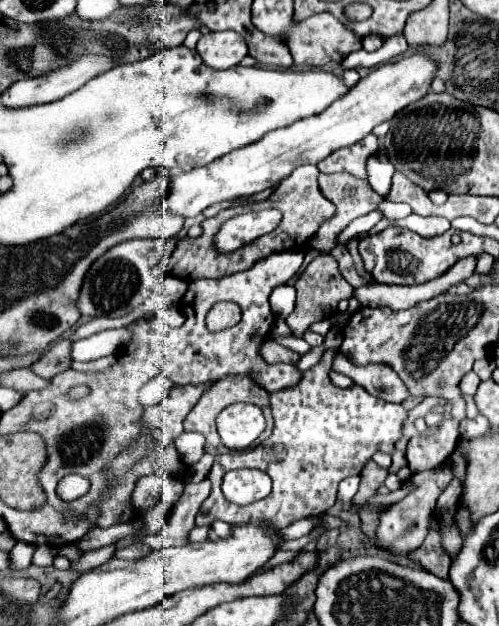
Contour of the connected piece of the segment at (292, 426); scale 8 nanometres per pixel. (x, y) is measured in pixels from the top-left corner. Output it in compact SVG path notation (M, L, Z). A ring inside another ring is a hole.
M342 326L333 327L325 336L324 342L302 355L297 363L297 368L301 372L305 371L301 384L271 394L271 412L275 418L273 436L247 452L215 456L215 464L209 472L211 494L203 502L195 518L196 526L207 526L212 520L223 520L229 524L265 520L275 528L287 528L295 520L321 516L335 504L337 484L343 478L361 474L365 462L375 452L391 454L395 450L395 442L401 438L403 420L407 418L405 408L401 404L391 404L375 398L361 386L345 390L329 380L327 372L331 370L335 350L328 349L338 349L342 340ZM233 468L257 468L267 472L273 478L271 496L249 506L227 502L219 486L225 472Z

